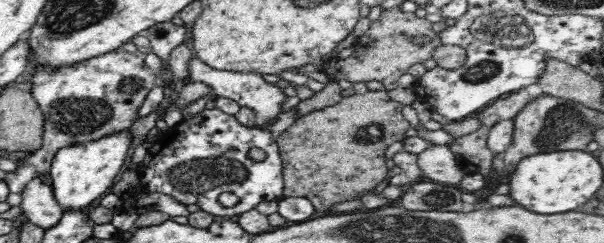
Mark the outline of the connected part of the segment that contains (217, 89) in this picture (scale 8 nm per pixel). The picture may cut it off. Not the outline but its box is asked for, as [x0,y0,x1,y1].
[188,56,286,123]

